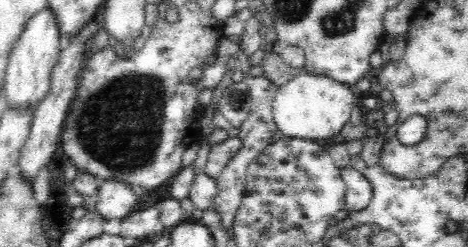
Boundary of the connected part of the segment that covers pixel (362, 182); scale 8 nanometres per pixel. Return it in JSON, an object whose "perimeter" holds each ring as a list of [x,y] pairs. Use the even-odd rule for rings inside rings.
{"perimeter":[[[351,166],[342,168],[340,173],[346,184],[345,209],[352,213],[367,208],[372,199],[372,186],[367,177]]]}

